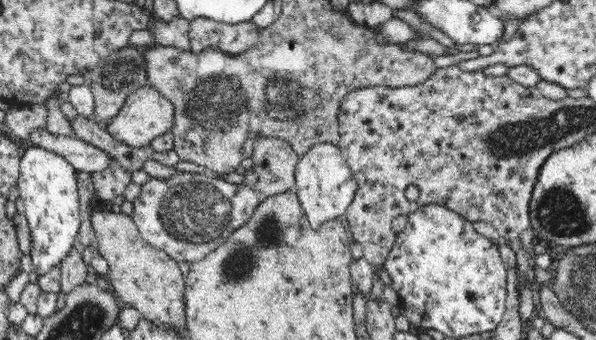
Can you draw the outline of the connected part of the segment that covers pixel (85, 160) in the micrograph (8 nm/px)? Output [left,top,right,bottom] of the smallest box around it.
[30,130,111,172]

